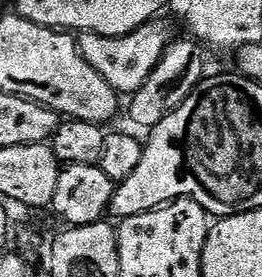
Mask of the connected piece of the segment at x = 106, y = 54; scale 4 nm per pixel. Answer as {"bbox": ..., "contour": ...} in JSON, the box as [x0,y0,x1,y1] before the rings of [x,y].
{"bbox":[79,17,175,93],"contour":[[[161,17],[152,19],[150,23],[139,25],[139,29],[119,37],[82,34],[79,39],[81,55],[87,61],[87,65],[91,65],[91,69],[95,69],[99,77],[103,77],[103,81],[107,81],[114,91],[118,93],[138,91],[143,81],[151,77],[155,65],[159,65],[169,44],[174,42],[175,35],[163,20]]]}

